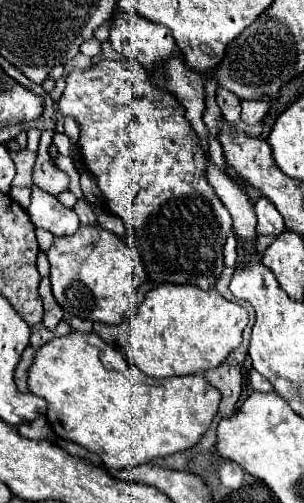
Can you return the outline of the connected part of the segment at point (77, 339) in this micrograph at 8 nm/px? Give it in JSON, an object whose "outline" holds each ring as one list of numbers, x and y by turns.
{"outline":[[77,331,67,333,63,337,55,337,37,349,27,383,33,395,47,401,45,417,51,429,59,437,79,443,85,449,97,453,111,473,193,447,209,429,221,401,219,391,213,389,199,375,169,379,145,377,125,359,121,349,107,345,99,335,85,335]]}

